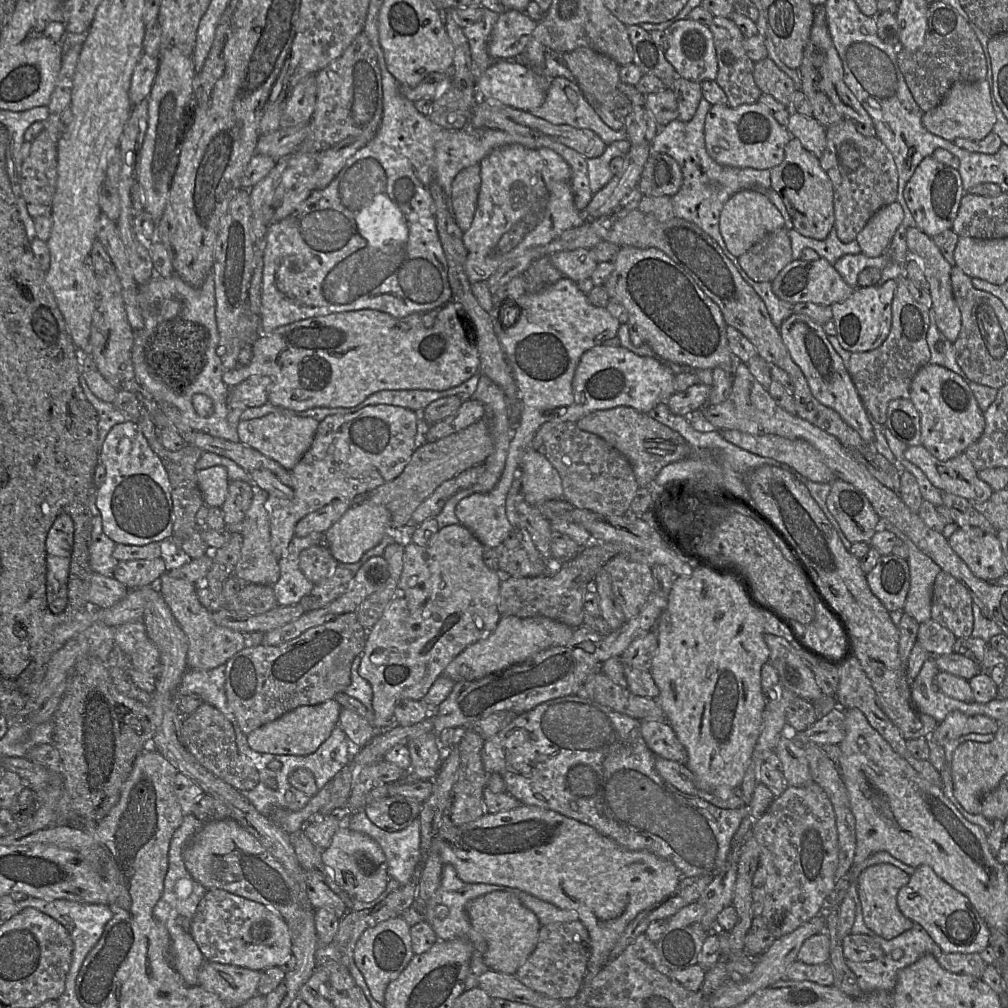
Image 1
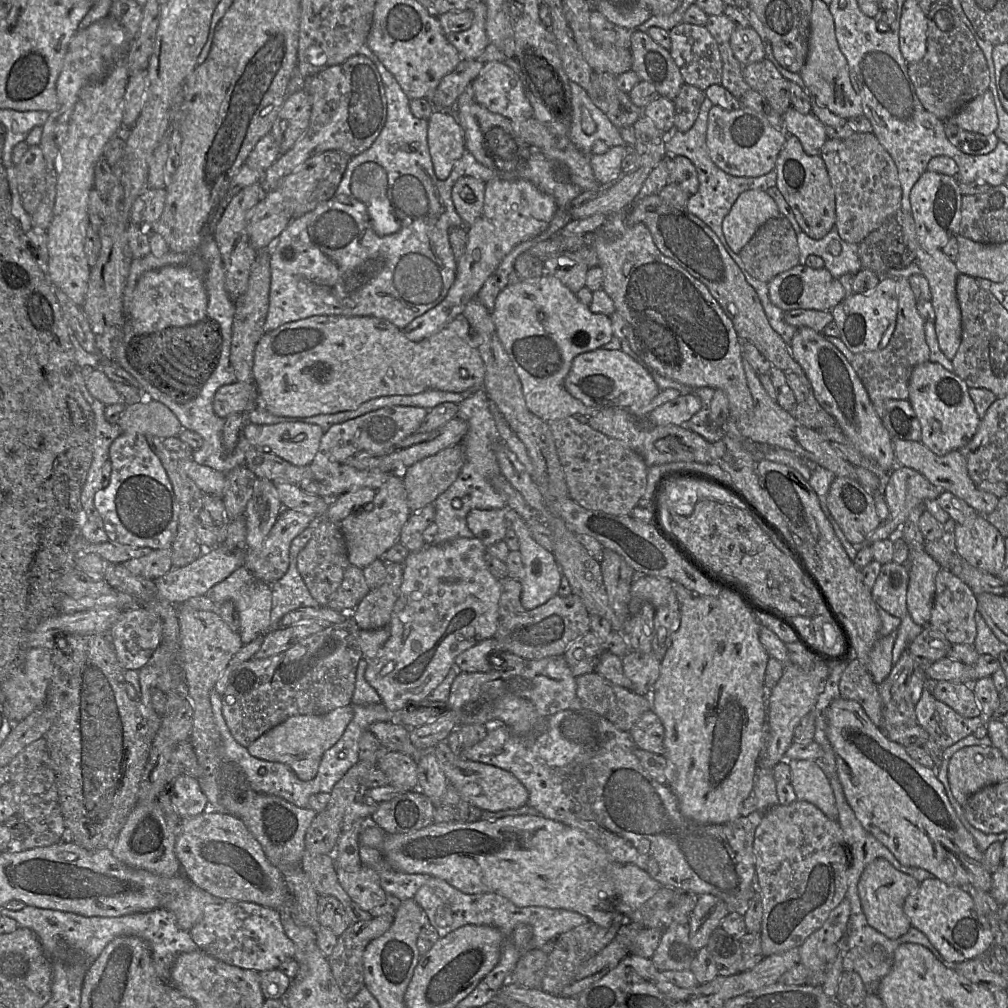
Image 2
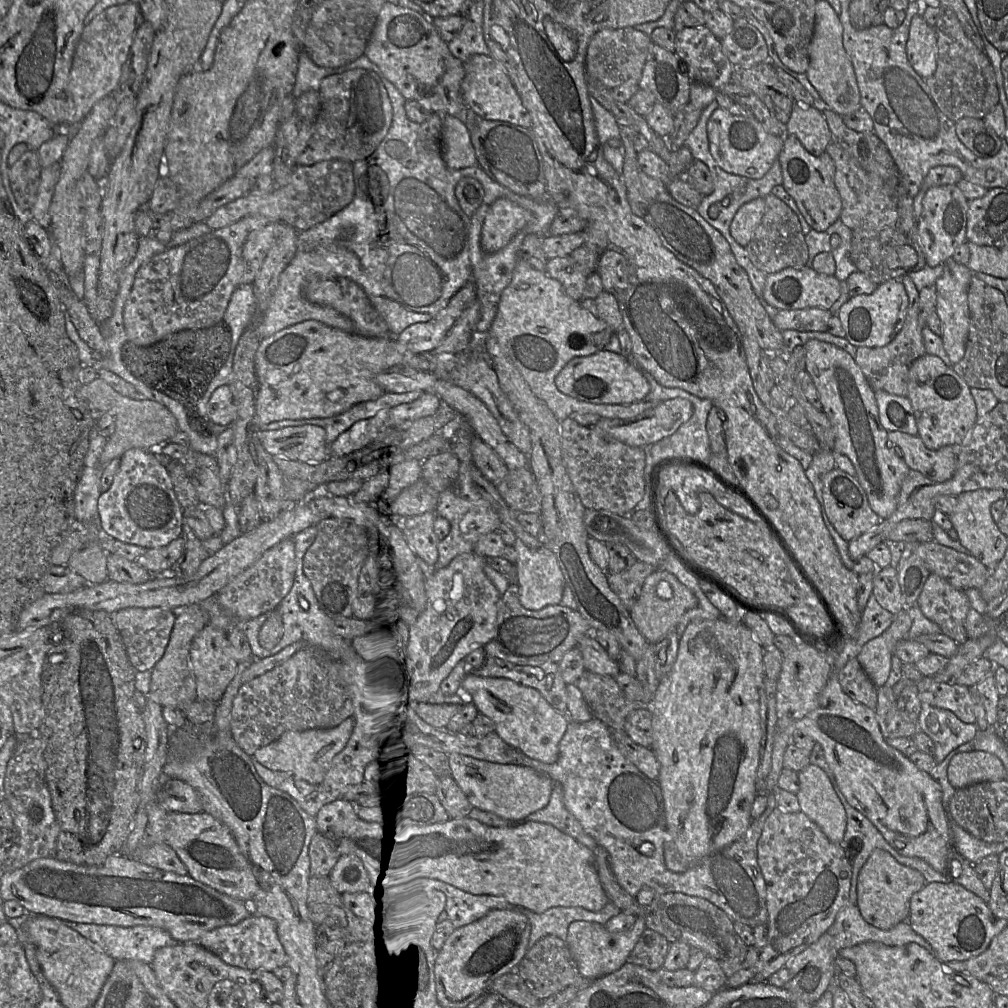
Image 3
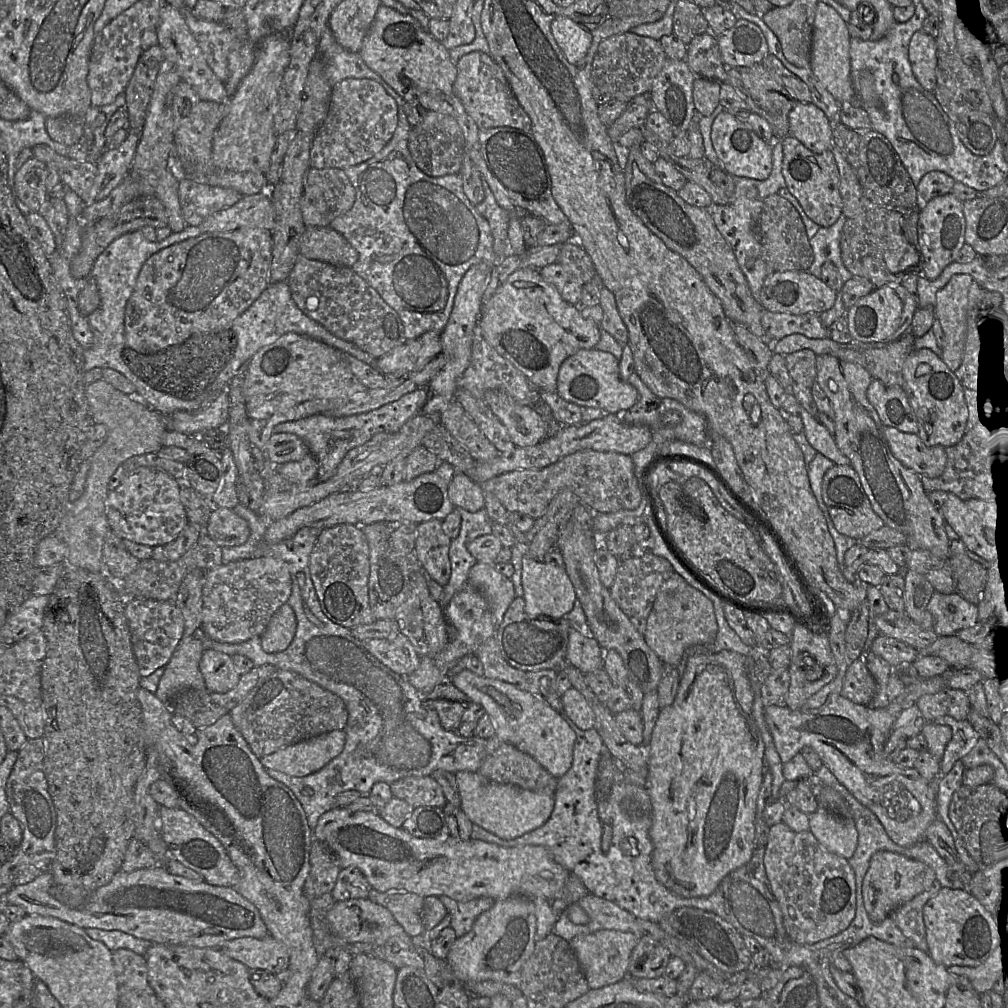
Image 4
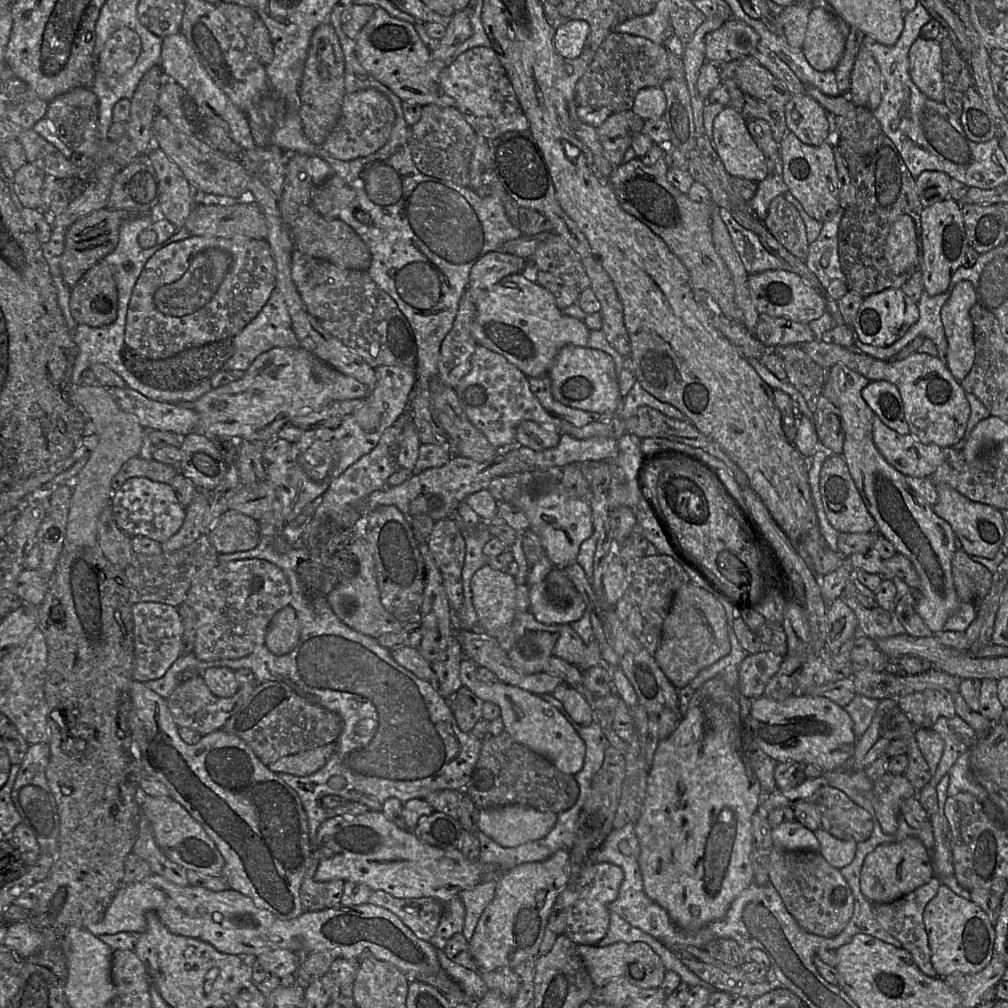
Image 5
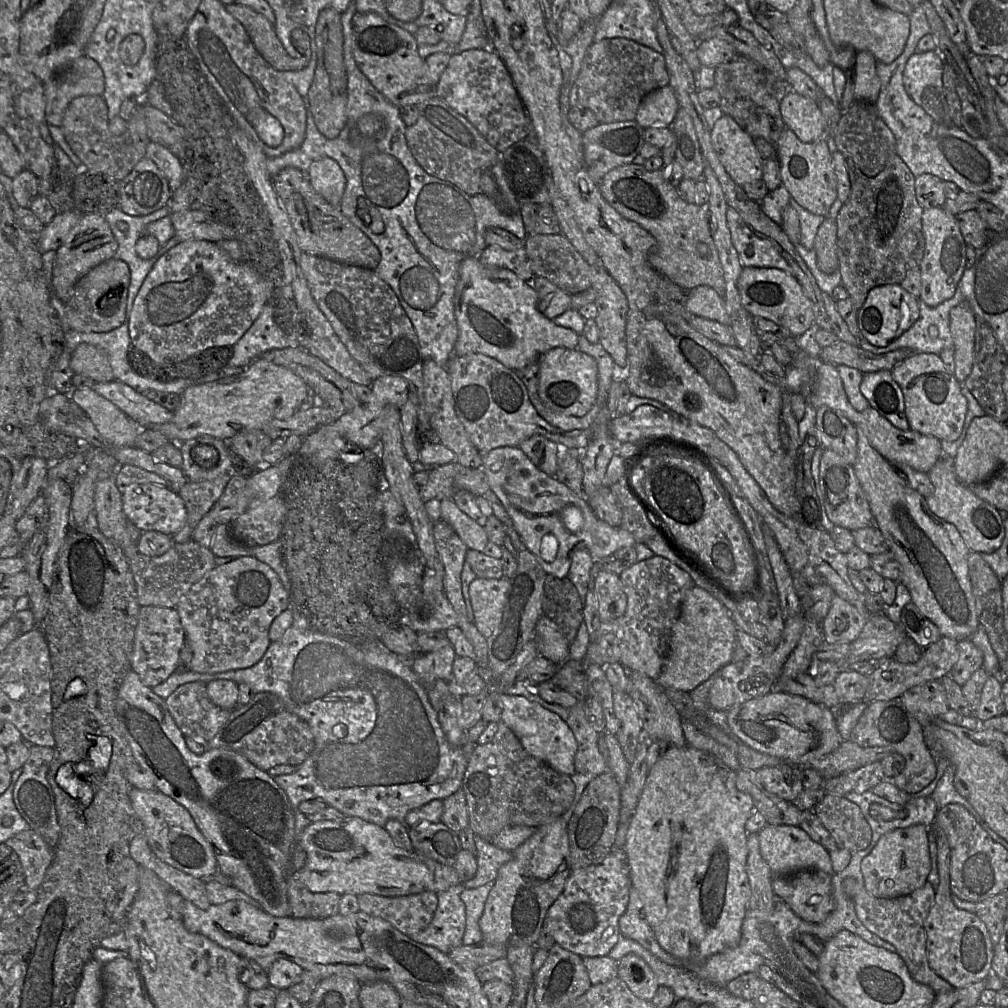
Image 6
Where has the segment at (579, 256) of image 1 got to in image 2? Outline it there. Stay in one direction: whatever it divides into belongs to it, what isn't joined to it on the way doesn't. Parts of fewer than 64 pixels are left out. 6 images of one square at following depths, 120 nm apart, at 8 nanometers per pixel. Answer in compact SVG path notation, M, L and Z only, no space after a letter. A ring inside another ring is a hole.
M562 252L544 261L546 274L558 278L570 291L577 294L586 287L588 266L576 252Z

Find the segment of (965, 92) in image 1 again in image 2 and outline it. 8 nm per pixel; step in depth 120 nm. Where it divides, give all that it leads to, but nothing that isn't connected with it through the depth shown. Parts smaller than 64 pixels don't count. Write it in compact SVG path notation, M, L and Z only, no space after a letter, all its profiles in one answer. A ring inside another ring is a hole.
M990 89L964 105L955 115L944 120L958 127L983 135L990 135L998 127L999 120L993 94Z

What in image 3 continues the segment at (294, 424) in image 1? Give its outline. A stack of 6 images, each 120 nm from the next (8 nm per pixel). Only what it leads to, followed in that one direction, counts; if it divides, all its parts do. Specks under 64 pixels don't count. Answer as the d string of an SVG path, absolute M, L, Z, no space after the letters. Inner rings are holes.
M315 425L256 432L256 439L273 457L316 465L329 457L326 432Z

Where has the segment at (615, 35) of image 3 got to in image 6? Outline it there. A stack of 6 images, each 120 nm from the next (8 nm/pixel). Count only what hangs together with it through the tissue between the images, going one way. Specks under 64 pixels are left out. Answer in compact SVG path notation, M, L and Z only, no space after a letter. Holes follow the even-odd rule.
M604 38L587 49L570 90L569 104L577 109L591 110L599 124L632 121L642 99L666 85L669 85L669 75L661 53L630 39Z

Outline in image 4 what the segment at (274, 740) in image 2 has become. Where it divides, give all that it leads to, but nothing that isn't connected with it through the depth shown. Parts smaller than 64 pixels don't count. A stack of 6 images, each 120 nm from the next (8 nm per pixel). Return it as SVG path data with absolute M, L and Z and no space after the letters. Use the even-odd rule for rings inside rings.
M333 730L289 745L260 758L266 769L291 776L307 776L322 769L344 749L344 730Z

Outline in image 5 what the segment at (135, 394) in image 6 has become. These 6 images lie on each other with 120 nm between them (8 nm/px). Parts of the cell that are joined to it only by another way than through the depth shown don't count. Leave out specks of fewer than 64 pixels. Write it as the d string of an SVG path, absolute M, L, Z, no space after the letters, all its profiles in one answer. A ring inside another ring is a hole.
M129 387L108 389L119 407L134 415L146 431L168 431L179 437L196 432L199 417L194 409L151 400Z

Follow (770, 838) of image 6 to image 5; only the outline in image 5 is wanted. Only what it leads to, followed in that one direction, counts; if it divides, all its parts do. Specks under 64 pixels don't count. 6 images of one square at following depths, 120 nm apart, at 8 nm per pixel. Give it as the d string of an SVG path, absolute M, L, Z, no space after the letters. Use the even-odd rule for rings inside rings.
M796 820L783 822L773 827L773 847L785 850L809 850L819 852L820 844L815 832Z

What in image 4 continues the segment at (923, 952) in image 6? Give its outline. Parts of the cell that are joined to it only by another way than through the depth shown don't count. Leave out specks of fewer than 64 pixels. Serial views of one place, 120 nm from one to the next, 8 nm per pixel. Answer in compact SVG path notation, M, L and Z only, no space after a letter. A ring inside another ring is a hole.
M933 886L903 903L888 916L903 935L912 941L913 947L924 952L927 952L927 944L925 942L922 908L935 893L936 886Z

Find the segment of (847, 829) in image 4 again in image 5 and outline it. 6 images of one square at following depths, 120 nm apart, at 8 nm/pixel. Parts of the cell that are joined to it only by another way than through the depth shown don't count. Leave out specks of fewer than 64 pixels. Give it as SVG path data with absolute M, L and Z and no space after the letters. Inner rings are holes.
M822 828L815 831L820 844L819 853L834 868L841 870L852 863L855 857L857 843L840 840Z

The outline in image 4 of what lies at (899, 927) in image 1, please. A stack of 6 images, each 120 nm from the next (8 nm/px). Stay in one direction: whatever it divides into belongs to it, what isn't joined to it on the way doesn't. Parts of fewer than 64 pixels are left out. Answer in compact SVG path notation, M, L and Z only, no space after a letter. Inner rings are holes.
M881 850L871 856L861 891L870 920L879 923L897 907L933 886L937 886L935 873L926 864L895 852Z

